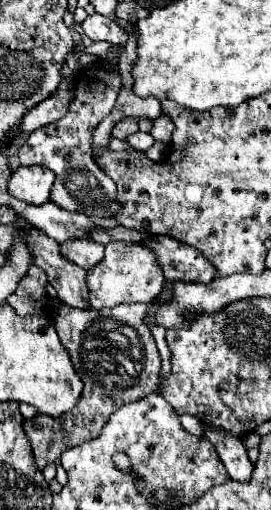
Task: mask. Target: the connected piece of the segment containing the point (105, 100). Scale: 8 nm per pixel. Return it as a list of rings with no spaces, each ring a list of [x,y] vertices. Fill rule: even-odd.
[[[109,52],[103,60],[95,60],[91,66],[83,68],[75,74],[75,96],[69,104],[67,114],[47,126],[33,130],[23,146],[19,148],[21,164],[41,164],[55,174],[55,184],[51,190],[51,202],[57,206],[87,214],[89,218],[107,218],[119,212],[119,204],[115,202],[117,186],[115,182],[95,164],[91,156],[91,136],[97,124],[113,110],[117,94],[121,90],[121,74],[119,74],[119,54]]]

